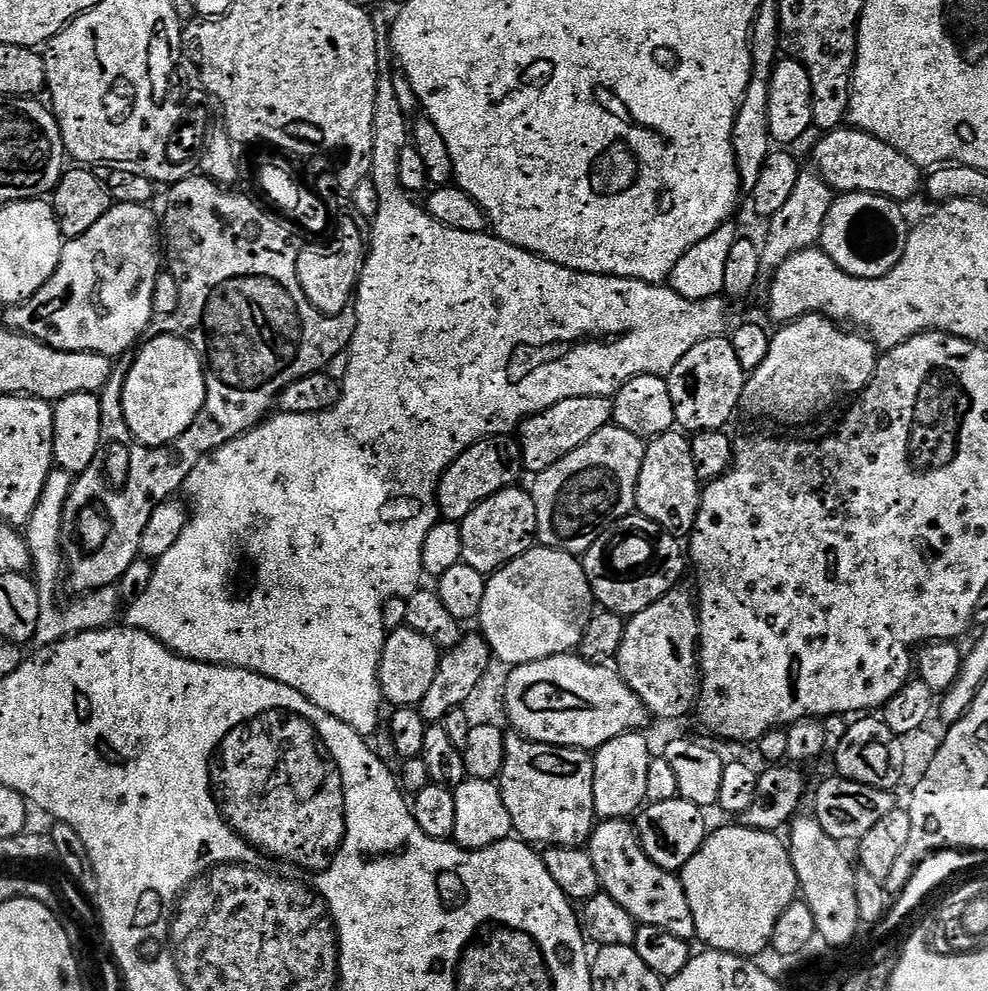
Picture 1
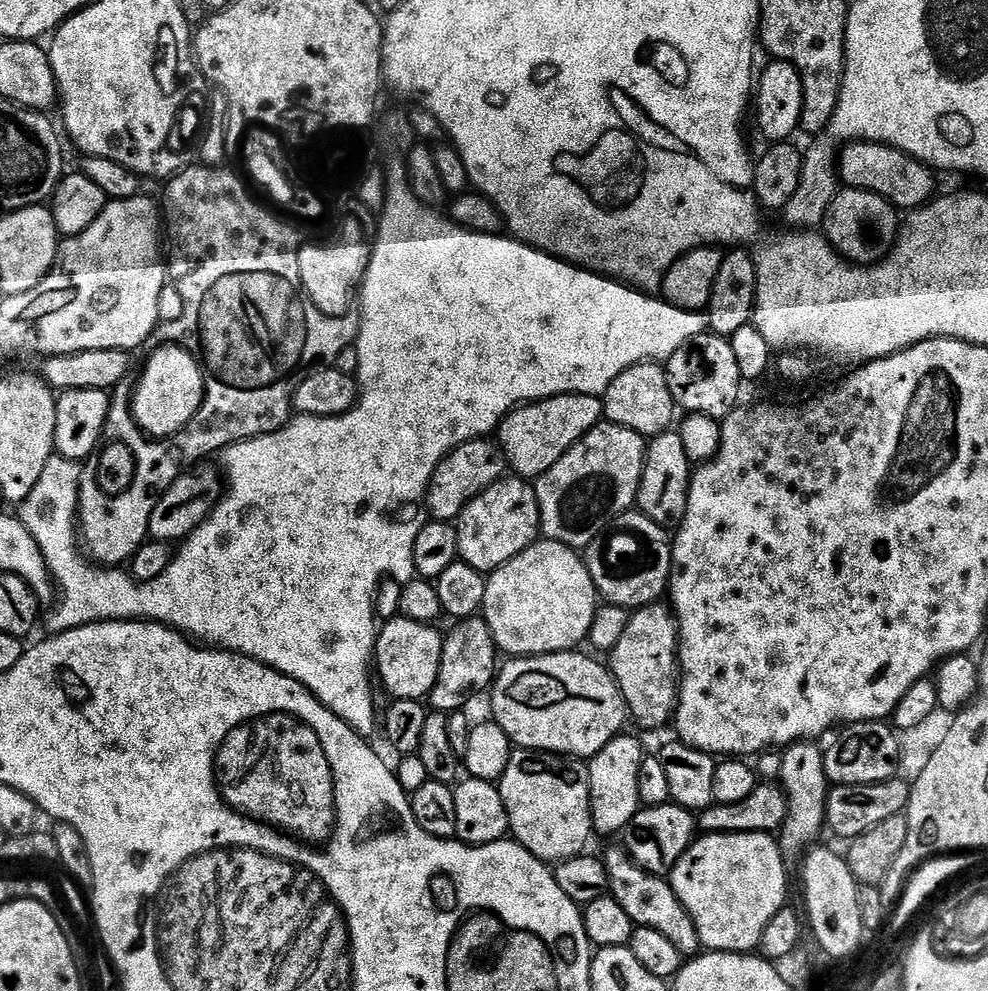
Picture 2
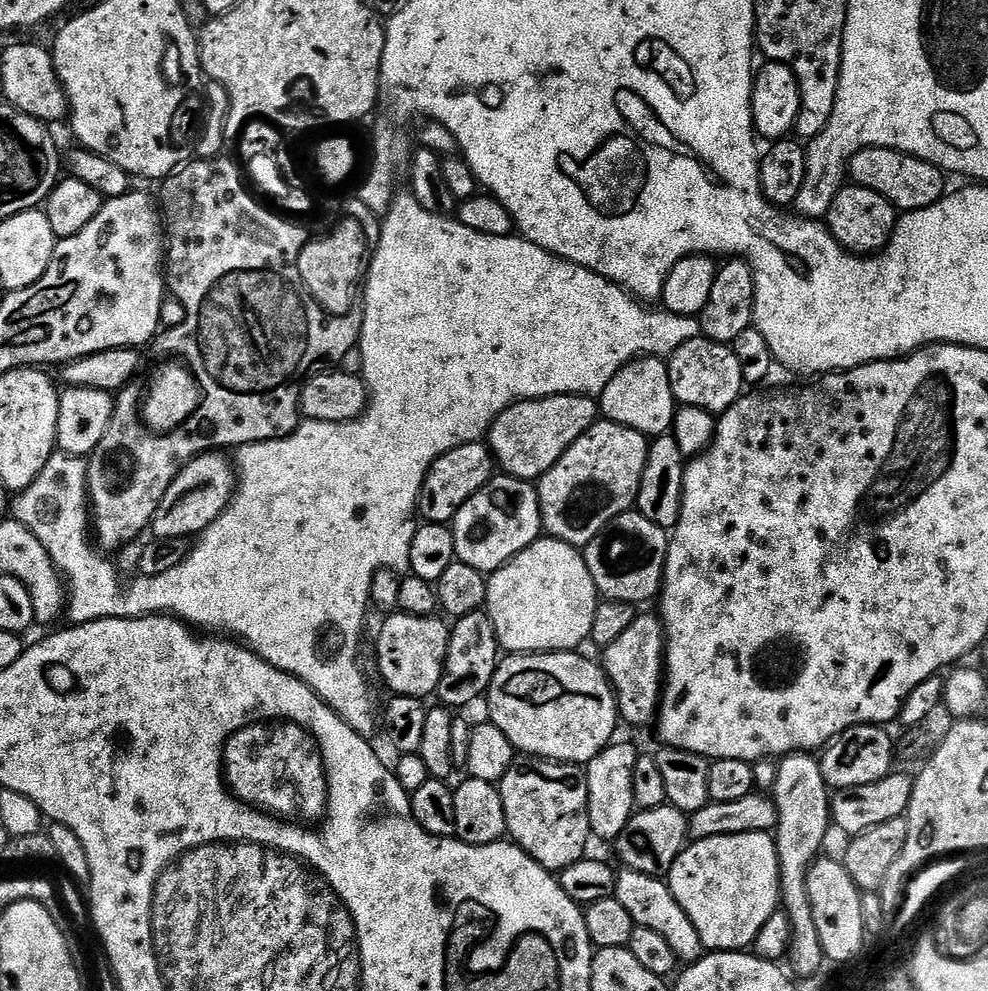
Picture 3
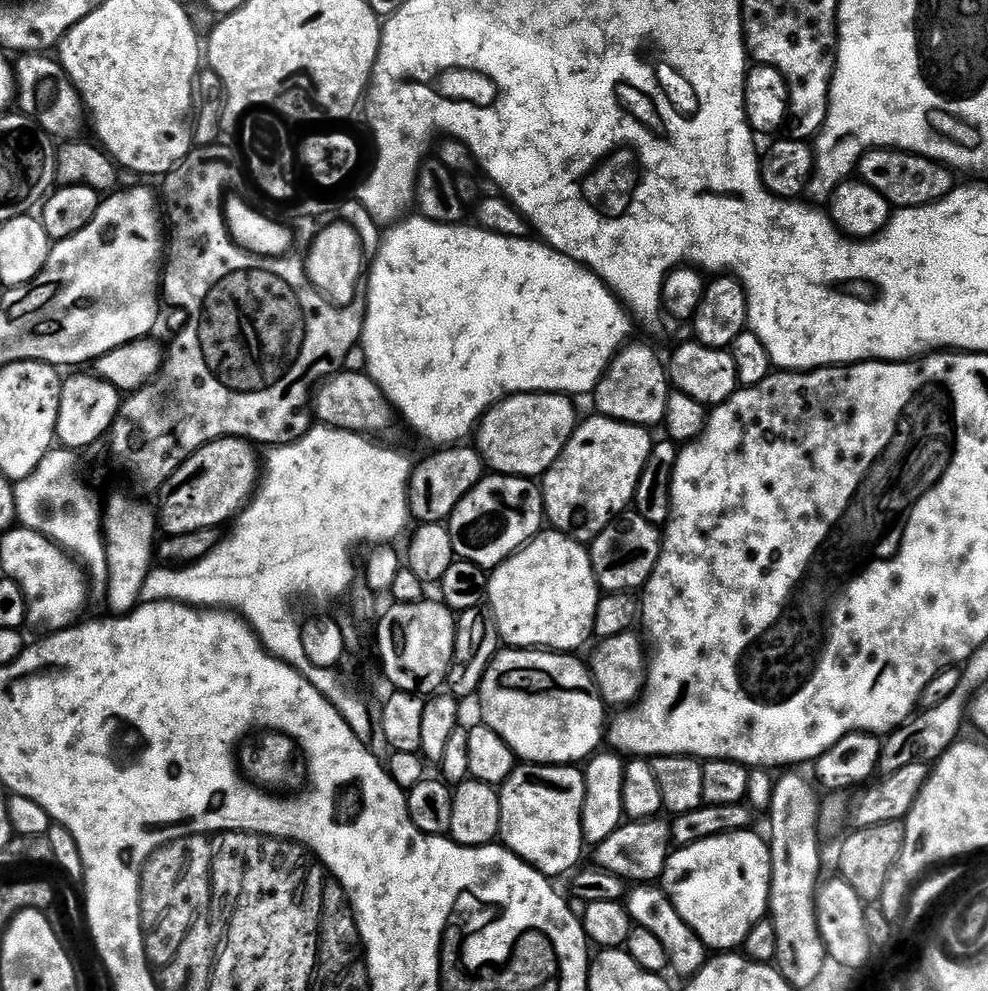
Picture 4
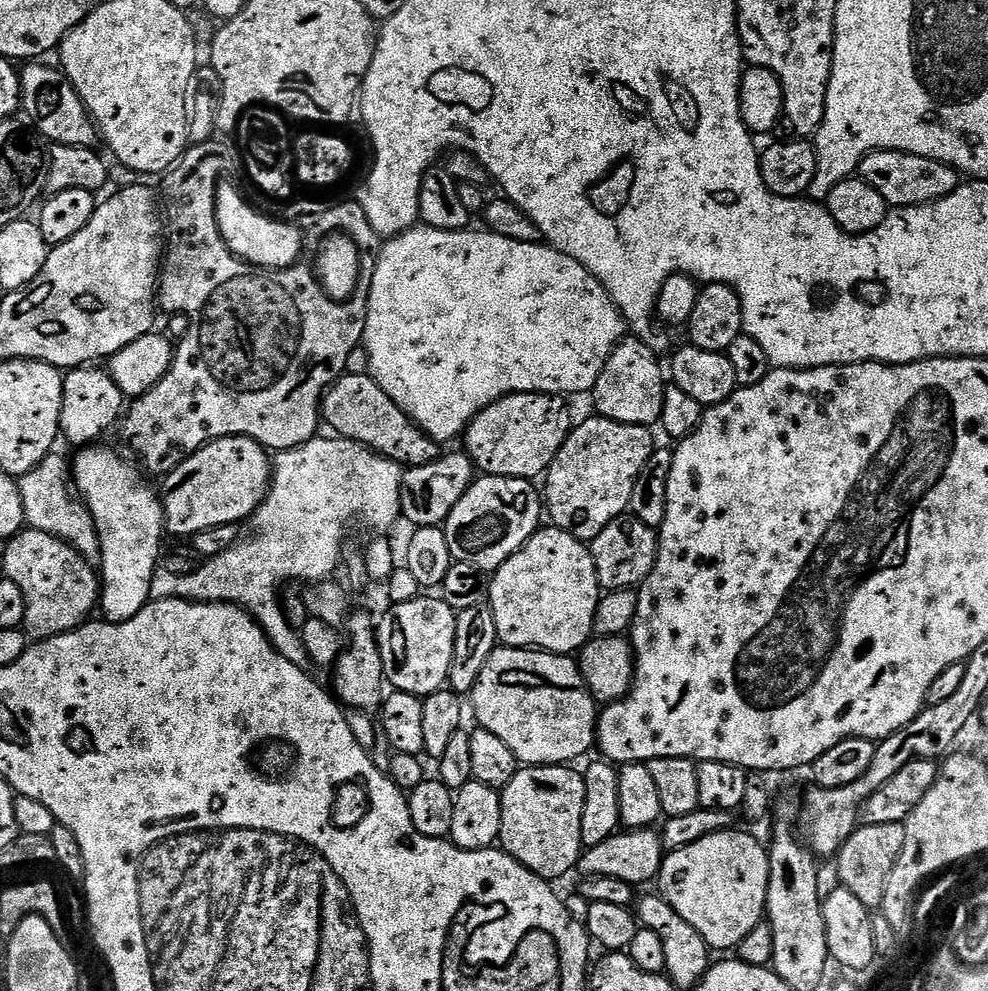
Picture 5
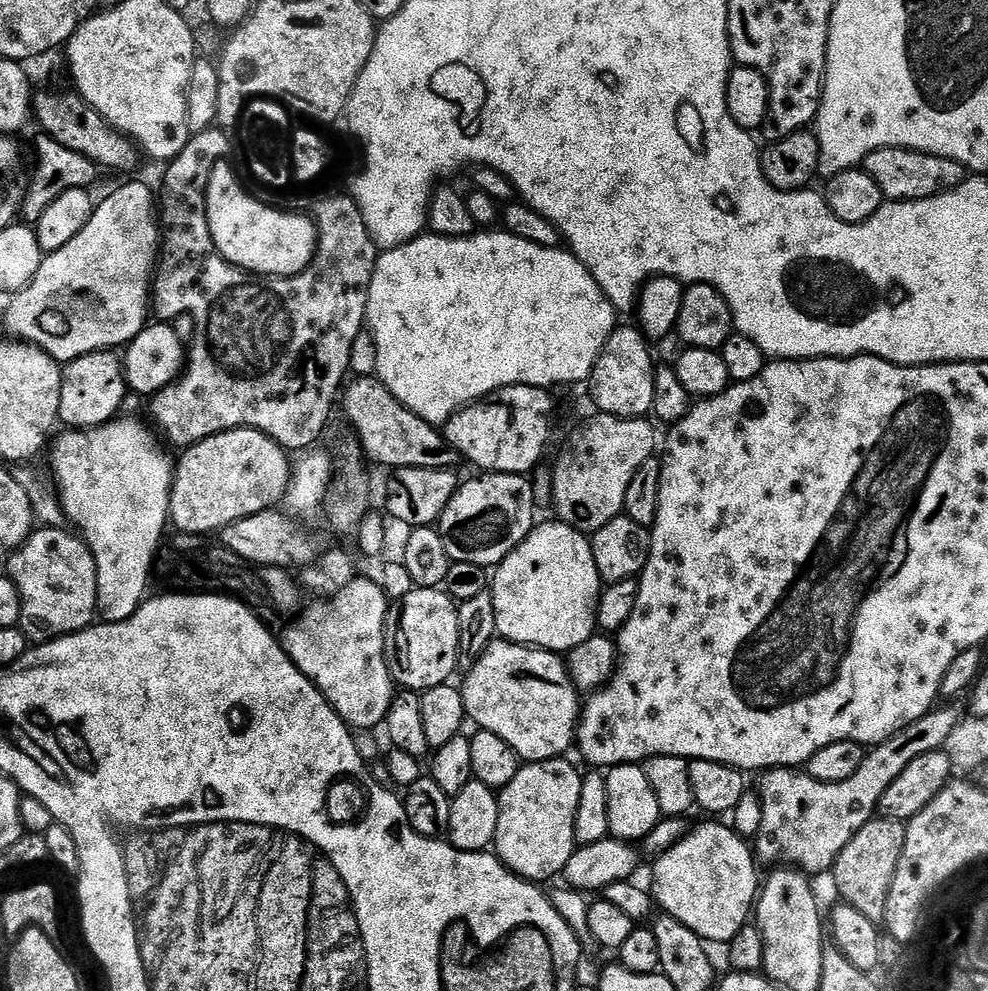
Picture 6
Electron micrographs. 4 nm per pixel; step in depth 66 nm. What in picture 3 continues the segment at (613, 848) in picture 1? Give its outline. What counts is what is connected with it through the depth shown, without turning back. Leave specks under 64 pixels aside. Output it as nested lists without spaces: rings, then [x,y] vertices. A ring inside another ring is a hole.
[[[629,868],[617,871],[615,897],[622,906],[626,906],[626,910],[630,910],[630,918],[636,927],[655,930],[670,942],[670,950],[674,950],[677,961],[690,965],[705,955],[706,949],[702,938],[698,938],[698,930],[694,930],[694,922],[690,922],[686,910],[678,906],[674,894],[661,877],[647,876]]]

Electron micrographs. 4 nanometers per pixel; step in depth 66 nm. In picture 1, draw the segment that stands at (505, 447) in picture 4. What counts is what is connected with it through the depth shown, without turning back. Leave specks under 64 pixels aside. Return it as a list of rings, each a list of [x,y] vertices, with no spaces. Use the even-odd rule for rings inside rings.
[[[587,396],[586,398],[566,398],[566,402],[558,402],[554,406],[542,410],[538,414],[534,414],[529,420],[525,420],[521,423],[518,429],[518,441],[523,467],[527,469],[528,472],[530,470],[532,474],[548,470],[550,466],[554,466],[554,462],[566,458],[566,454],[578,450],[578,446],[582,446],[582,442],[590,442],[590,438],[594,438],[594,434],[598,434],[598,430],[607,428],[611,424],[612,401],[609,397]]]

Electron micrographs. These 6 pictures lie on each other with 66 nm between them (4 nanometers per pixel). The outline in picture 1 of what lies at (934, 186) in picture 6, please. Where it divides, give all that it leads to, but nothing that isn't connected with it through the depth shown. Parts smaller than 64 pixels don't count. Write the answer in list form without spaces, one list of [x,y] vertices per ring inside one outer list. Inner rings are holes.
[[[841,126],[819,138],[814,168],[837,193],[869,192],[875,196],[885,196],[887,200],[905,202],[919,188],[921,191],[922,169],[894,146],[851,126]]]

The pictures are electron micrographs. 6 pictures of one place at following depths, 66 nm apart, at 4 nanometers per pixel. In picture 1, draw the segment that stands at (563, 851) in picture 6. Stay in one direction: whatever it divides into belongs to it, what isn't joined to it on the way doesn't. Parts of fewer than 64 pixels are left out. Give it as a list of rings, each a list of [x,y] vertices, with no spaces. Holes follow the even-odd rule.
[[[519,734],[506,735],[506,762],[498,781],[502,802],[510,810],[513,833],[533,846],[579,848],[587,845],[598,823],[594,810],[594,759],[583,748],[559,748],[525,740]]]

